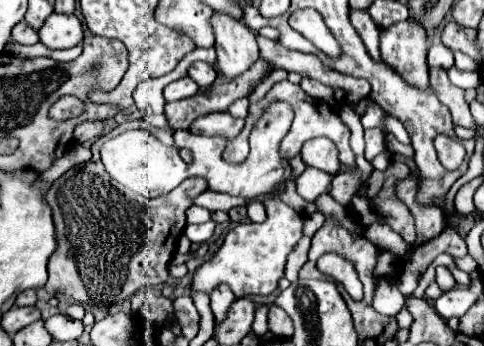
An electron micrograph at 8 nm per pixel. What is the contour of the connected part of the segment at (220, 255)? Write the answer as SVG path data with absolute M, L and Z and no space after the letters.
M269 196L263 200L263 204L267 208L267 220L263 224L243 222L231 228L225 236L223 246L213 254L213 258L195 270L191 292L211 294L219 284L227 284L235 296L243 298L269 296L277 288L277 282L285 272L287 256L303 236L303 216L279 198Z

